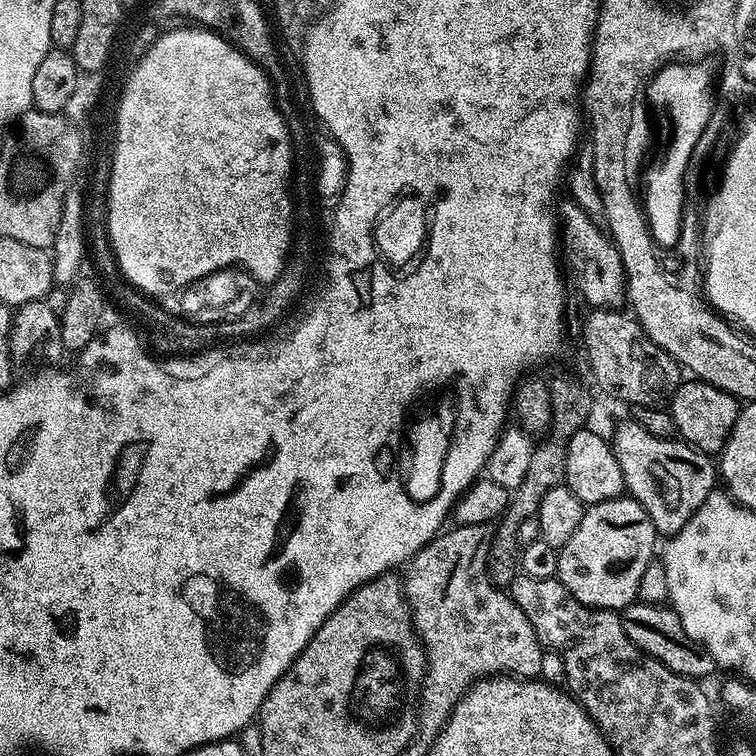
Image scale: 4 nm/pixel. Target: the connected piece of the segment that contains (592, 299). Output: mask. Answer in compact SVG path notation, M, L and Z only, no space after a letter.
M566 200L558 210L560 219L560 242L567 267L574 270L576 286L581 296L590 304L591 309L614 309L619 311L627 305L627 280L625 264L620 251L611 237L597 227L572 200Z

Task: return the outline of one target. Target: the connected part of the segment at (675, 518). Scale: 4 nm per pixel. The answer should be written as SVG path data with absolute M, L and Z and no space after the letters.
M624 418L617 423L610 443L624 475L627 495L646 510L661 537L677 536L717 487L718 468L713 457L679 438L654 438L650 430L642 430L638 422Z

